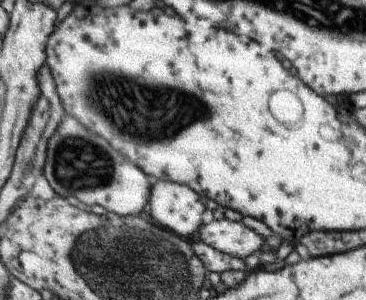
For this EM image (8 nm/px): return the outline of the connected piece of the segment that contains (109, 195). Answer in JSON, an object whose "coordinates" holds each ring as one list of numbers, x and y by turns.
{"coordinates":[[66,116,50,139,44,172,52,188,64,198,74,196,88,206,98,204,120,216,136,216,148,211,153,190,146,171,125,160,106,138,88,130,74,116]]}

